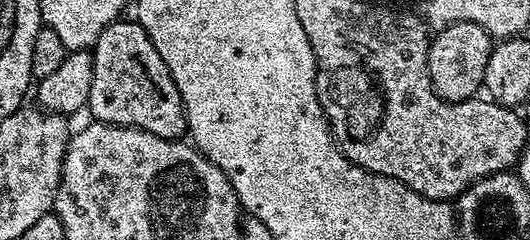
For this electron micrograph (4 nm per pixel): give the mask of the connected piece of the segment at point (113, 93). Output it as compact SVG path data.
M132 18L115 20L102 30L91 53L94 82L86 108L92 111L93 121L146 130L167 140L179 140L187 133L188 119L182 94L166 62L162 62L162 54L154 50L154 42L150 42L141 24Z

